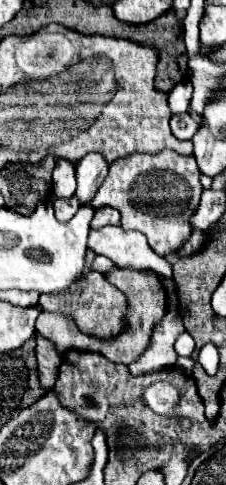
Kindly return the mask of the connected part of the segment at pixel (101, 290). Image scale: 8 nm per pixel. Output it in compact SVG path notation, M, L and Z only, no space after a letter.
M87 270L79 286L73 286L67 292L41 294L39 308L45 312L63 312L77 324L81 332L91 336L117 336L123 332L123 320L127 320L127 298L123 298L123 292L107 282L105 274L97 270Z

